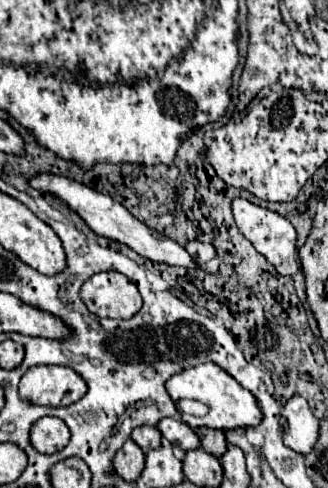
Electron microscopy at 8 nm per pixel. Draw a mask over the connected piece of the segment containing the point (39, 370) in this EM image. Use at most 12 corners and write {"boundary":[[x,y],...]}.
{"boundary":[[36,365],[20,397],[36,405],[72,405],[86,393],[70,367]]}

